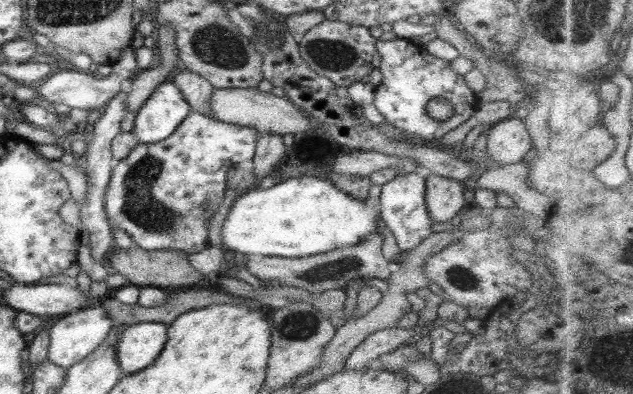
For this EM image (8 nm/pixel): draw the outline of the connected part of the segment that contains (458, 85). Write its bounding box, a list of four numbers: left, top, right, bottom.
[373,39,480,144]

